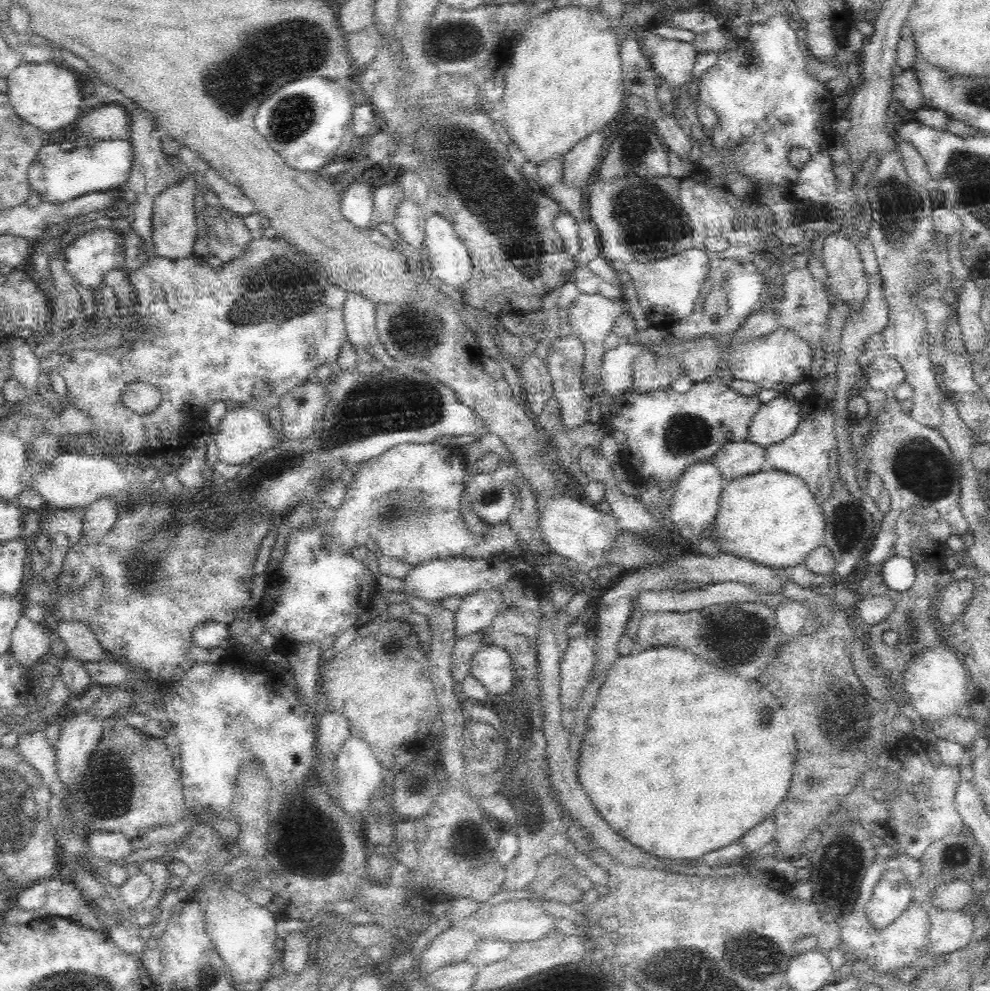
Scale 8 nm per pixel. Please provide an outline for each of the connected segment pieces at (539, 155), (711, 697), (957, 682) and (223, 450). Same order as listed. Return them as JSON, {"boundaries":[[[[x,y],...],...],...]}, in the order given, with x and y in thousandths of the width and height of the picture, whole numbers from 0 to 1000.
{"boundaries":[[[[589,6],[560,7],[533,19],[525,30],[507,77],[508,96],[491,113],[497,123],[506,125],[522,151],[537,165],[572,156],[588,139],[607,133],[622,119],[633,94],[629,85],[627,57],[622,31],[606,8]]],[[[680,652],[655,654],[642,661],[626,661],[620,670],[616,671],[612,684],[606,691],[600,712],[595,718],[593,736],[587,747],[587,754],[583,765],[583,784],[588,795],[596,804],[599,813],[606,824],[617,834],[626,845],[634,851],[648,856],[652,860],[663,862],[667,866],[683,866],[693,870],[701,870],[701,866],[709,866],[713,860],[723,856],[731,856],[741,848],[748,848],[749,844],[762,836],[760,831],[768,831],[781,823],[786,811],[792,807],[798,785],[800,785],[800,771],[804,769],[804,747],[800,739],[796,718],[784,706],[777,696],[774,696],[765,685],[752,684],[745,680],[735,680],[729,674],[723,674],[697,658],[689,658]]],[[[955,646],[924,660],[912,676],[911,683],[913,702],[919,712],[928,718],[935,733],[960,720],[965,720],[967,715],[980,710],[978,706],[984,706],[983,703],[978,704],[980,700],[978,680],[969,663],[964,660]]],[[[246,409],[228,417],[222,430],[213,437],[219,448],[221,466],[231,469],[244,469],[283,446],[282,435],[273,432],[271,419]]]]}

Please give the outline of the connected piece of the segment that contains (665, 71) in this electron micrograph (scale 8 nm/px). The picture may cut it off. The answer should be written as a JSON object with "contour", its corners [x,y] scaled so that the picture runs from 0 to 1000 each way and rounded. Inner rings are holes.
{"contour":[[[653,28],[647,36],[648,52],[658,61],[661,73],[672,81],[683,95],[694,90],[706,53],[698,43],[675,40]]]}

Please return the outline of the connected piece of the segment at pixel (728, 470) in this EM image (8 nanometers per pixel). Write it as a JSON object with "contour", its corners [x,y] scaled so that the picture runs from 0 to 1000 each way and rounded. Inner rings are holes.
{"contour":[[[755,444],[731,448],[722,456],[719,465],[732,487],[777,473],[773,466],[773,452]]]}

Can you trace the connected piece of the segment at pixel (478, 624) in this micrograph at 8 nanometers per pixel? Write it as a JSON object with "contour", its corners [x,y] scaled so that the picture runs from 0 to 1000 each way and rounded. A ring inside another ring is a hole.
{"contour":[[[503,594],[476,597],[467,603],[460,619],[460,641],[473,642],[490,636],[506,610],[507,600]]]}

